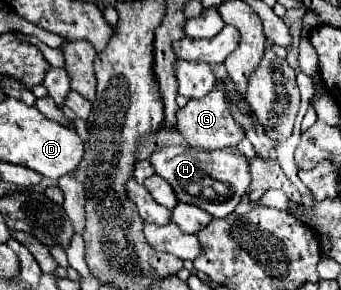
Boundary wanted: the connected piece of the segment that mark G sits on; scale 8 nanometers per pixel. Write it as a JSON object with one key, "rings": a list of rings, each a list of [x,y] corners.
{"rings":[[[215,87],[201,99],[189,99],[189,103],[177,111],[177,129],[193,149],[203,149],[203,151],[235,147],[243,139],[243,131],[239,129],[239,125],[235,125],[235,119],[227,109],[223,91]]]}

